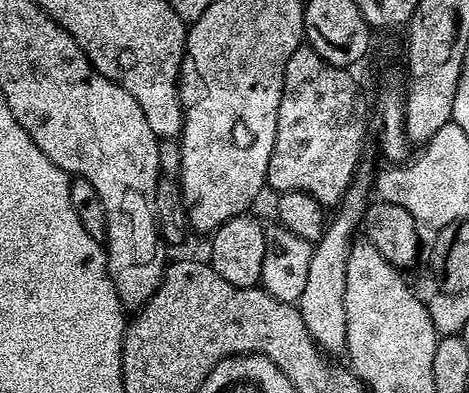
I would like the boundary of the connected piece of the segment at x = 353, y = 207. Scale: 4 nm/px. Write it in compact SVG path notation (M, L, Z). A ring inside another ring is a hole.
M364 172L357 173L333 216L325 225L323 234L316 239L310 256L310 269L306 275L306 289L298 303L298 309L310 336L329 355L346 347L346 264L350 260L350 248L361 229L364 213L370 201L370 178Z

